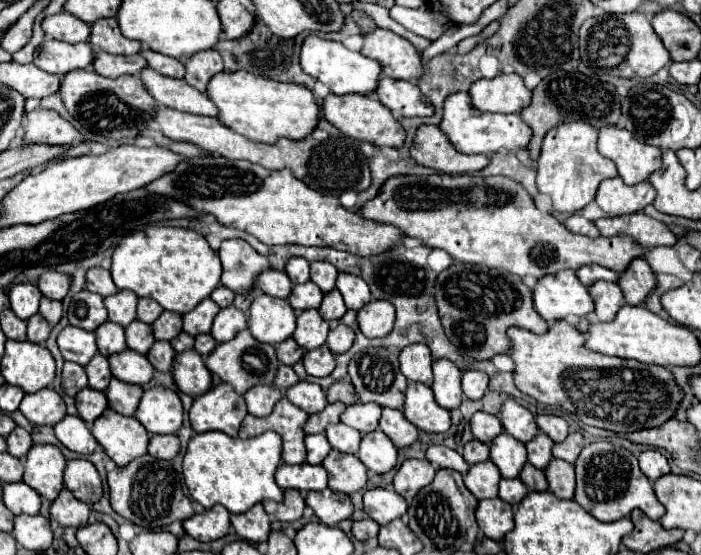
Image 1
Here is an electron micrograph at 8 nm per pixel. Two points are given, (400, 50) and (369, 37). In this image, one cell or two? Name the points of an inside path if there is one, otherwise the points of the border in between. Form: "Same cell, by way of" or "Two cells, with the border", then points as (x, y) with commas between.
Same cell, by way of (385, 46)

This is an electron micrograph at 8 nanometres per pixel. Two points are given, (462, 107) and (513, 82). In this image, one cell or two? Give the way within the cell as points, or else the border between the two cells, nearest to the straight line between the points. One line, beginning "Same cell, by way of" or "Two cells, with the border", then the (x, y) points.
Two cells, with the border (469, 92), (472, 104), (482, 112), (495, 112), (502, 114), (519, 113)

